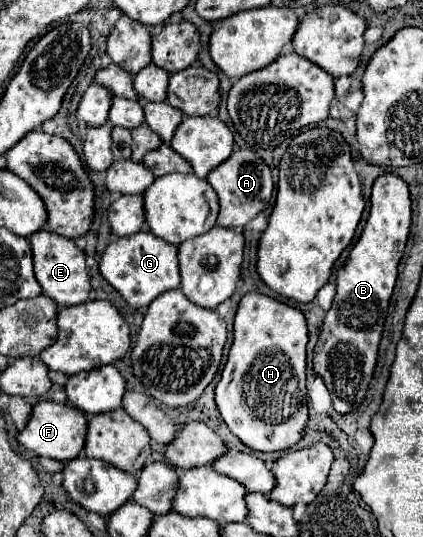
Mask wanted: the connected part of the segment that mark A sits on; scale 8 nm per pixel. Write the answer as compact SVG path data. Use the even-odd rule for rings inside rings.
M252 149L234 151L230 155L230 161L224 161L222 165L218 165L218 169L214 169L214 173L210 173L210 177L206 177L206 181L214 187L214 191L218 193L218 199L220 199L218 225L232 227L232 229L242 229L260 211L264 211L268 207L268 201L274 191L270 167Z

